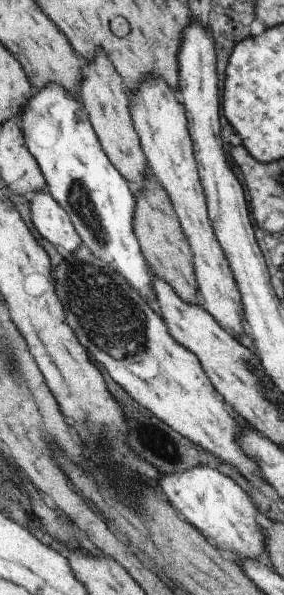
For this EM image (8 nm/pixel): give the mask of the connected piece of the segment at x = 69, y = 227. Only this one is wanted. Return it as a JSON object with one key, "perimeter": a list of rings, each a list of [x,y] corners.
{"perimeter":[[[47,189],[30,195],[29,200],[35,229],[49,243],[75,253],[83,243],[65,209],[51,197]]]}

